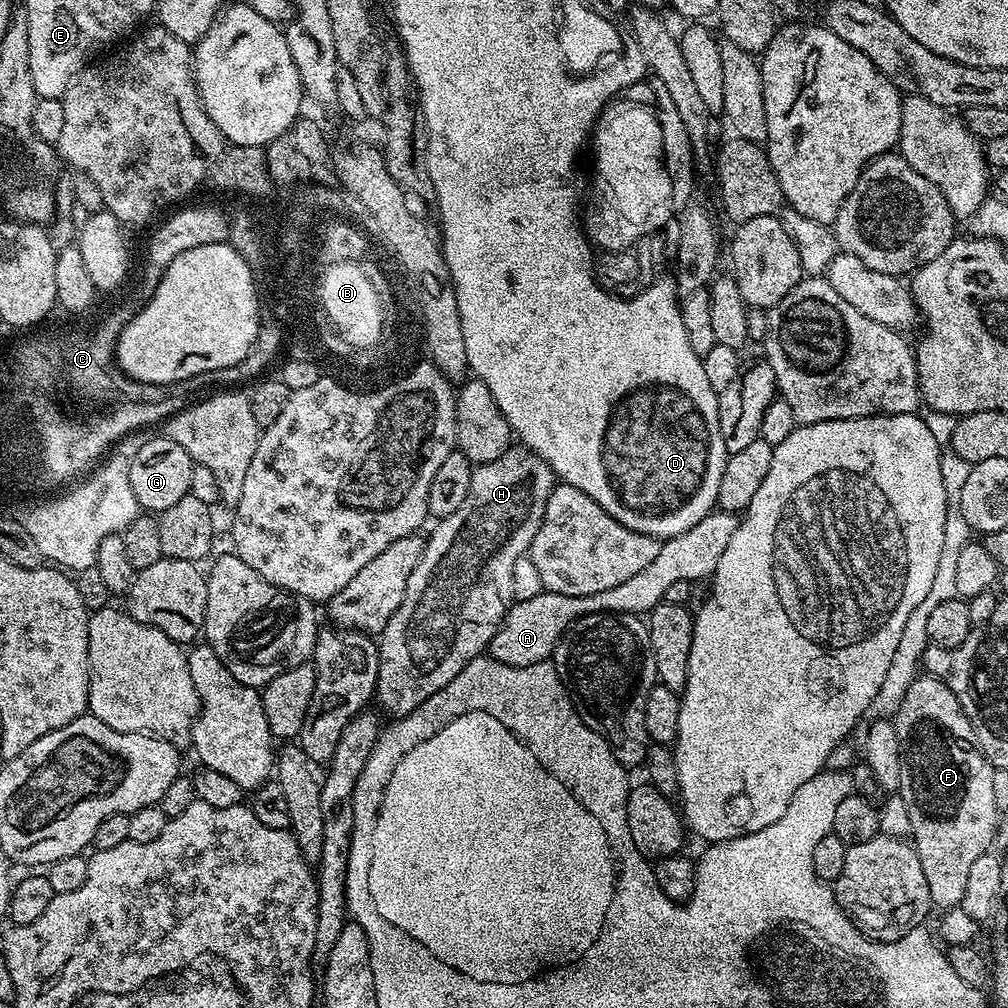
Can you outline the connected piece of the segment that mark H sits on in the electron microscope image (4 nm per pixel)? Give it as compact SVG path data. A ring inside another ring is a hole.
M513 446L502 454L502 458L494 458L494 462L486 462L473 467L472 477L470 478L470 494L466 494L466 502L454 510L454 514L443 517L440 524L432 532L432 537L426 540L423 545L423 552L420 561L414 566L413 573L410 574L409 581L406 582L406 592L402 597L401 605L394 611L393 616L385 624L385 628L378 633L378 647L380 649L380 661L378 662L378 678L376 679L376 691L374 693L375 703L380 703L392 718L408 716L415 708L422 706L430 694L438 694L442 686L450 686L458 674L462 674L464 669L475 656L483 656L488 652L488 644L494 638L494 634L500 629L504 622L504 615L512 607L512 587L510 577L514 571L514 562L519 556L525 555L531 549L534 542L534 534L538 534L538 526L542 526L542 518L546 510L546 502L550 498L554 485L558 477L552 471L552 467L547 464L541 456L534 454L530 449L523 446Z

